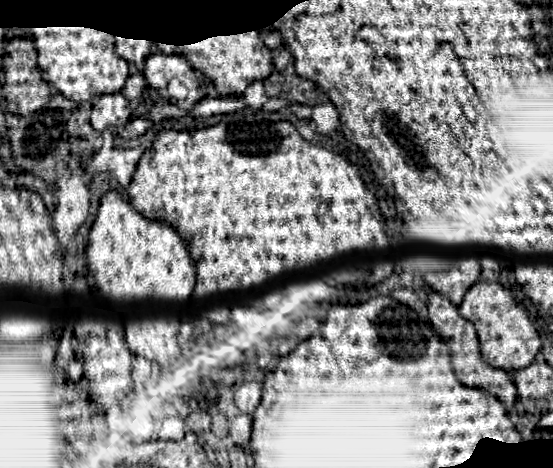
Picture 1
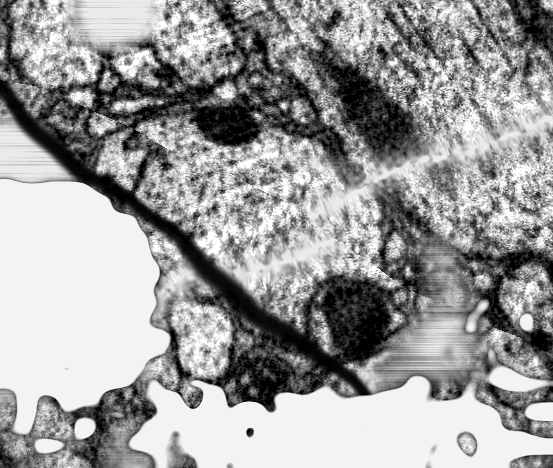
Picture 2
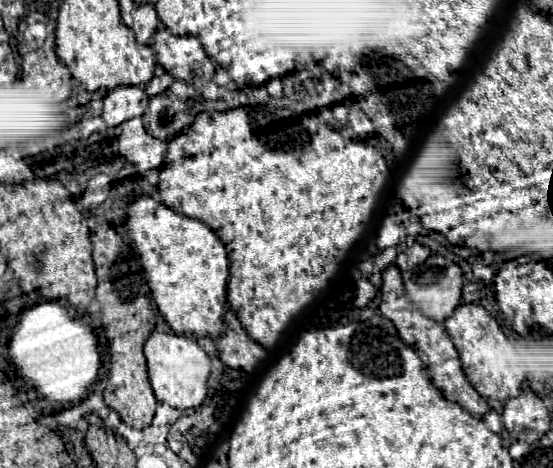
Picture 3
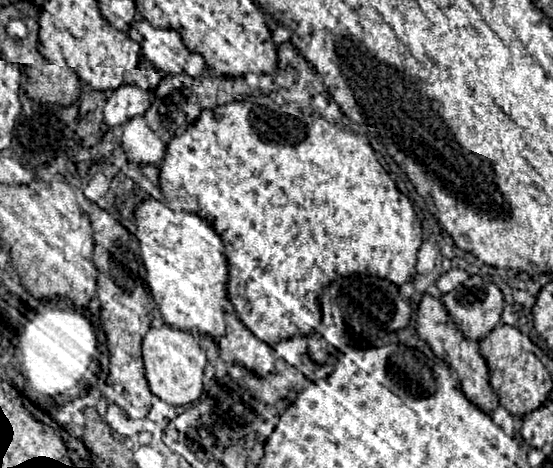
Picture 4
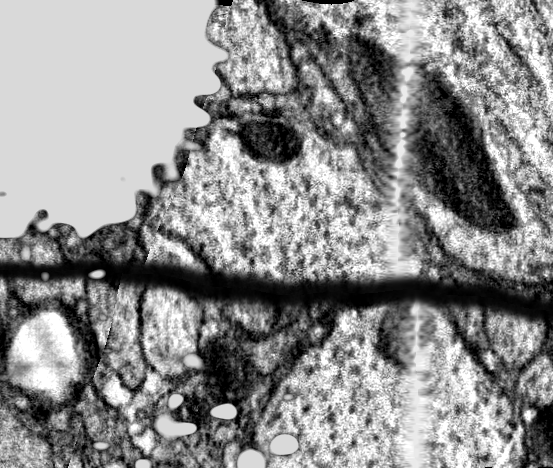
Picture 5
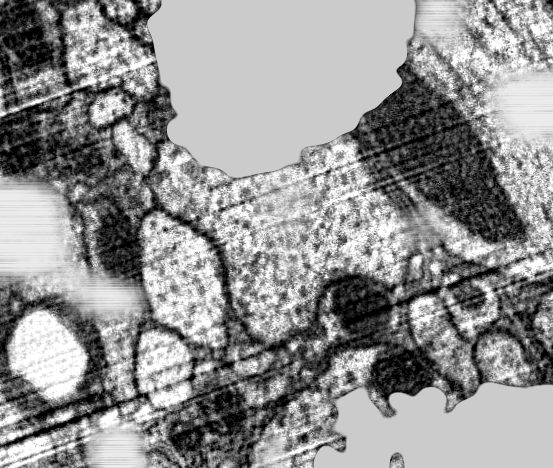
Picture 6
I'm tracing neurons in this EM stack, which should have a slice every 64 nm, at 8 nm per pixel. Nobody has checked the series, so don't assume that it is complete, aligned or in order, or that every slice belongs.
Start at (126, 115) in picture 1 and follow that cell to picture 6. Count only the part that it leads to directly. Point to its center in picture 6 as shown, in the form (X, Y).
(113, 105)

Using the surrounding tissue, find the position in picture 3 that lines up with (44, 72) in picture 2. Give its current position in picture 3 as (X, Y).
(89, 68)

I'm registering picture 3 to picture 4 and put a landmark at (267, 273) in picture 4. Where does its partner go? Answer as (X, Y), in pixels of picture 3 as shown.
(275, 284)

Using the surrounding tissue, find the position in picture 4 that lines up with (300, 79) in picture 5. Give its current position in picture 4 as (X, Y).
(285, 66)

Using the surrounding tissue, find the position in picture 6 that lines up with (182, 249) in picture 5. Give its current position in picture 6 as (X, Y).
(182, 222)

